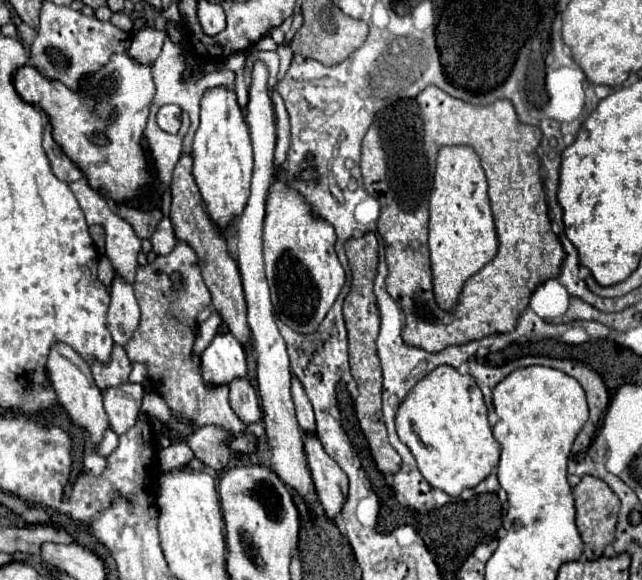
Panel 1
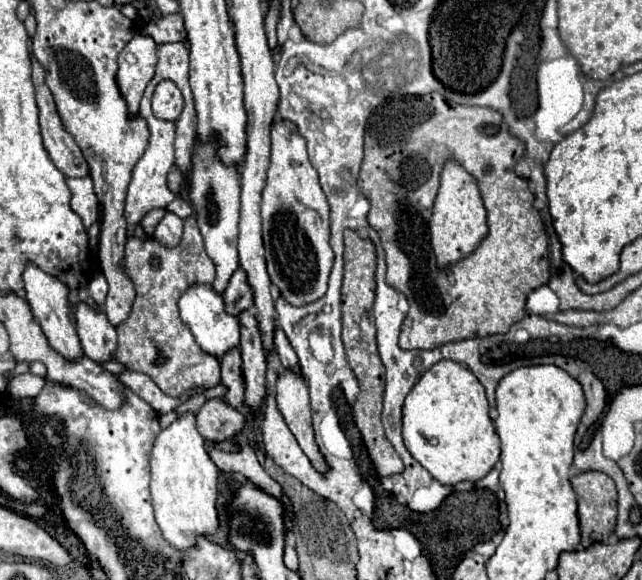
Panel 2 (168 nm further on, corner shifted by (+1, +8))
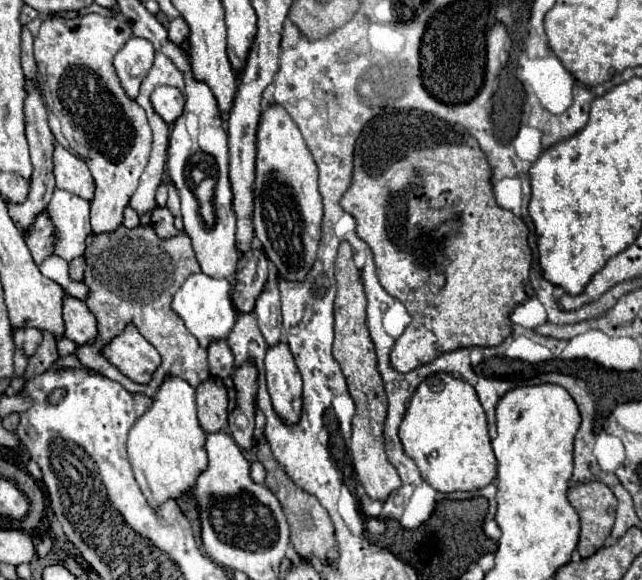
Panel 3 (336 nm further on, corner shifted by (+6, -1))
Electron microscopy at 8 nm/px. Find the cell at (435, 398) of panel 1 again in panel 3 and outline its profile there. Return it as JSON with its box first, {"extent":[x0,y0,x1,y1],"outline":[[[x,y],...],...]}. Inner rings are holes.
{"extent":[399,372,497,492],"outline":[[[439,372],[425,378],[419,384],[417,392],[409,402],[409,410],[405,412],[403,422],[399,426],[399,438],[403,442],[403,450],[407,452],[407,456],[413,458],[413,462],[417,464],[423,480],[439,492],[475,492],[491,484],[497,476],[497,458],[491,448],[491,438],[487,434],[487,418],[477,398],[477,392],[469,382],[453,374]]]}

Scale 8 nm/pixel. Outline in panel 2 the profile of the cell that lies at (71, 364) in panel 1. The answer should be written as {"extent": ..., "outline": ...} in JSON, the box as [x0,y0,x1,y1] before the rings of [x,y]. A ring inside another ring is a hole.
{"extent":[24,265,84,361],"outline":[[[36,265],[26,267],[24,285],[26,285],[26,299],[30,303],[30,309],[34,317],[40,321],[42,331],[46,333],[46,339],[50,341],[50,347],[56,353],[62,353],[62,357],[70,357],[70,361],[78,361],[78,357],[82,357],[84,353],[76,335],[76,327],[68,319],[68,289],[56,277],[44,273]]]}

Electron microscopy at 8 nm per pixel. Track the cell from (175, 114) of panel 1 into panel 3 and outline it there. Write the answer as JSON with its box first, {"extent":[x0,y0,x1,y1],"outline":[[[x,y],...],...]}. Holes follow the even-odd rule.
{"extent":[151,86,185,124],"outline":[[[159,86],[153,90],[151,94],[151,102],[153,102],[153,108],[155,112],[167,122],[167,124],[173,124],[181,112],[183,112],[183,106],[185,106],[185,96],[181,90],[173,88],[173,86]]]}

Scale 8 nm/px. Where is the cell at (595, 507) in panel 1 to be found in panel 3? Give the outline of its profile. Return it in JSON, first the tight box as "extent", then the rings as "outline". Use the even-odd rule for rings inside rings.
{"extent":[569,482,617,558],"outline":[[[583,482],[569,490],[569,502],[581,518],[577,552],[581,558],[589,558],[605,544],[613,528],[617,498],[603,482]]]}

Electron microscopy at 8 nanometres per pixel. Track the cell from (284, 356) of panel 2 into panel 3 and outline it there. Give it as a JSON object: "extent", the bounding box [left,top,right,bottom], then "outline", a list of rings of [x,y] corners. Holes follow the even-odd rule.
{"extent":[255,280,281,346],"outline":[[[267,280],[263,292],[257,296],[255,302],[255,318],[259,324],[259,330],[269,346],[277,344],[281,340],[281,300],[279,300],[279,288],[277,280]]]}

